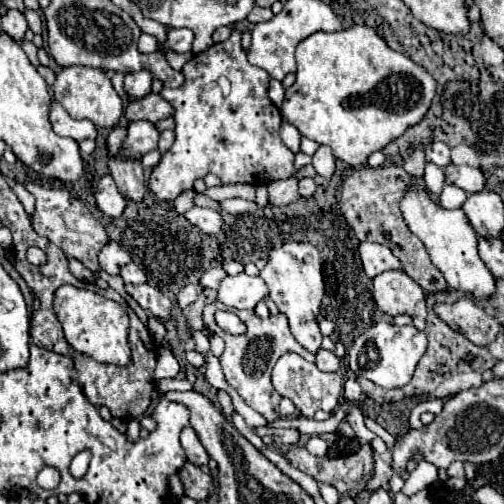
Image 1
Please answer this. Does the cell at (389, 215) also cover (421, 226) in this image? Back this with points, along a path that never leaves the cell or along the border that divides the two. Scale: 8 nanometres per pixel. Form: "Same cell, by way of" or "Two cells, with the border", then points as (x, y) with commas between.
Two cells, with the border (427, 192), (425, 190), (409, 189), (401, 201), (400, 210), (411, 233), (423, 241), (423, 245), (427, 253), (429, 253), (433, 264)

